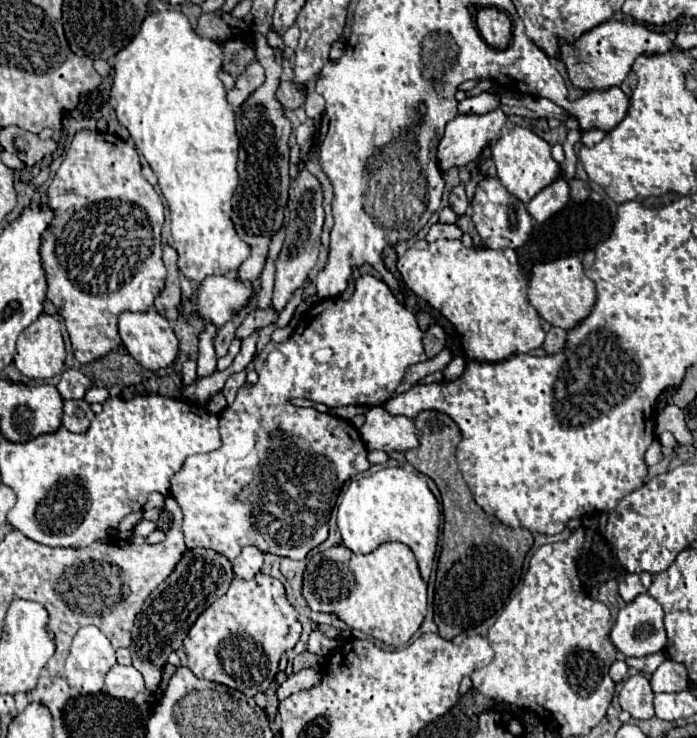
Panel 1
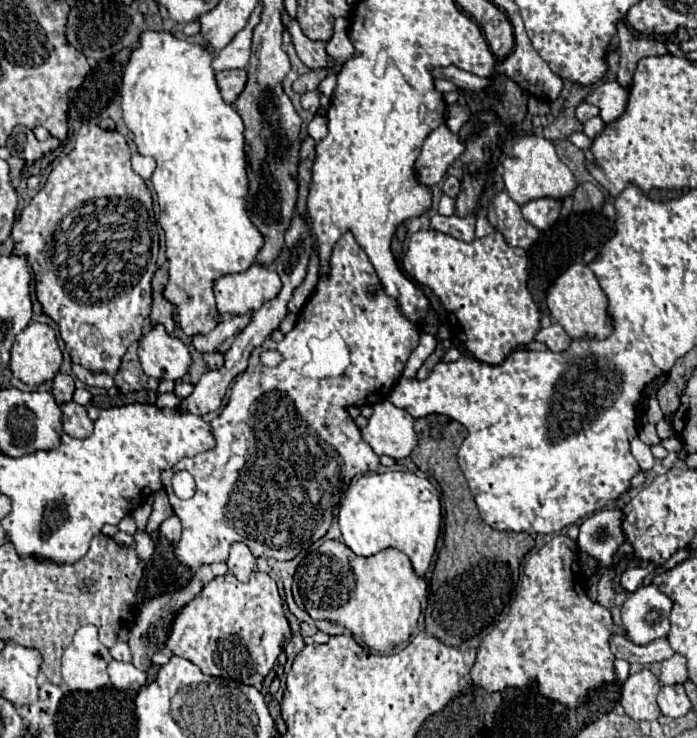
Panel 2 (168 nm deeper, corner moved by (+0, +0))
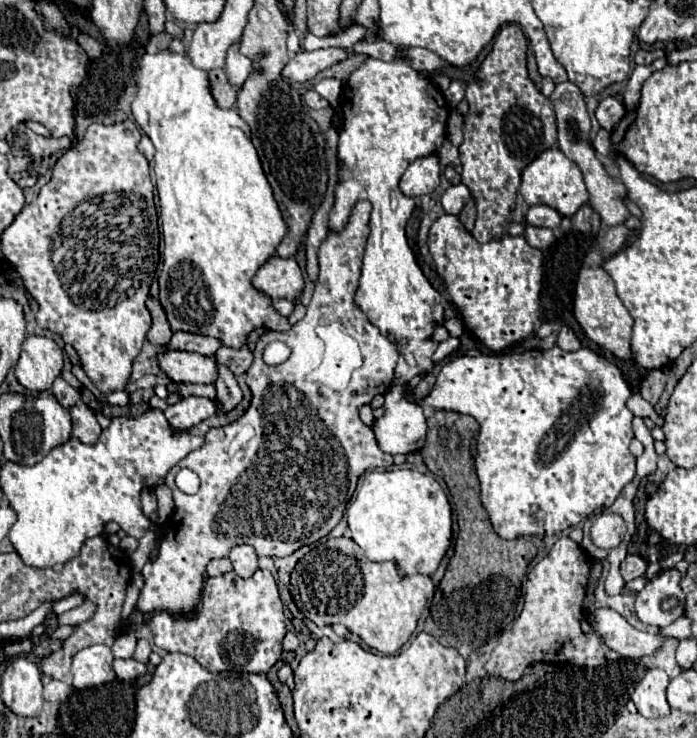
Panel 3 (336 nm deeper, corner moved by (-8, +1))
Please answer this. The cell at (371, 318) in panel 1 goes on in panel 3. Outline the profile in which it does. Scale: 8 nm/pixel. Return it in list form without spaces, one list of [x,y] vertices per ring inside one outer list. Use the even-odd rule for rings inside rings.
[[[357,202],[345,230],[329,232],[327,240],[321,244],[319,278],[305,318],[291,326],[289,332],[265,332],[259,338],[255,362],[247,370],[247,386],[253,398],[243,416],[231,424],[211,428],[205,434],[205,446],[187,454],[187,458],[167,474],[165,484],[173,490],[177,508],[169,522],[169,538],[161,540],[157,560],[143,566],[145,586],[137,602],[141,612],[191,612],[199,602],[199,580],[203,580],[207,562],[213,558],[227,558],[233,546],[249,544],[259,556],[291,556],[301,546],[317,542],[343,518],[345,506],[355,492],[357,478],[369,468],[393,466],[393,456],[379,450],[373,430],[359,418],[359,408],[363,404],[369,404],[373,396],[379,392],[385,394],[391,388],[399,358],[397,346],[383,336],[355,304],[363,250],[369,236],[369,212],[369,202]],[[273,340],[283,340],[291,348],[289,360],[281,366],[265,366],[261,358],[263,348]],[[181,468],[191,468],[201,478],[197,494],[187,496],[175,486],[175,477]]]

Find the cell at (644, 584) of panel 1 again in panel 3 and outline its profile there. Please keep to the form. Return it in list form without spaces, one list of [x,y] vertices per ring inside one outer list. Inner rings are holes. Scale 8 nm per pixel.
[[[629,554],[621,564],[621,574],[623,574],[625,582],[631,582],[635,578],[645,576],[645,572],[647,572],[647,562],[643,558],[639,558],[639,556]]]

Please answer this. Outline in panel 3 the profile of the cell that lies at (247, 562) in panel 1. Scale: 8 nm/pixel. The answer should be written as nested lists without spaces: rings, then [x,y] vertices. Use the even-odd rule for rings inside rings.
[[[247,544],[235,546],[229,554],[229,560],[233,564],[233,570],[241,578],[251,578],[251,574],[257,570],[257,552],[253,550],[253,546]]]

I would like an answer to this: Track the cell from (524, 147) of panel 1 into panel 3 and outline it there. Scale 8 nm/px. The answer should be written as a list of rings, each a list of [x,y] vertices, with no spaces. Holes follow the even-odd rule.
[[[559,148],[543,150],[529,166],[523,168],[519,192],[529,206],[543,202],[543,204],[555,208],[561,216],[573,216],[579,210],[579,206],[589,200],[581,170]]]

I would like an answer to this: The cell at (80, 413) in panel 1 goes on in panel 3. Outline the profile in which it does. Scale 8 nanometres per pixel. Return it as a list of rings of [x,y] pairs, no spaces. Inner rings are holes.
[[[79,402],[79,404],[71,406],[69,412],[73,418],[73,436],[85,444],[95,444],[97,438],[101,436],[101,426],[99,426],[93,410],[87,404]]]

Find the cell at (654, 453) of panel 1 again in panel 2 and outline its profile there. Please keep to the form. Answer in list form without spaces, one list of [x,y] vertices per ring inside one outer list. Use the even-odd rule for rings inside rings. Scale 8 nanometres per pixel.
[[[633,439],[631,441],[631,453],[633,453],[633,457],[637,459],[637,463],[639,463],[639,467],[643,469],[643,471],[649,471],[651,467],[653,467],[653,463],[655,463],[655,459],[653,459],[653,455],[651,455],[651,449],[649,449],[649,445],[645,445],[641,439]]]

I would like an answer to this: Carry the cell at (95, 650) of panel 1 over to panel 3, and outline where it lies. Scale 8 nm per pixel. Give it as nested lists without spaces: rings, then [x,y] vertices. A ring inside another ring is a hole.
[[[93,644],[89,648],[83,648],[73,658],[71,666],[73,688],[85,690],[115,680],[111,664],[113,664],[113,652],[107,644]]]

